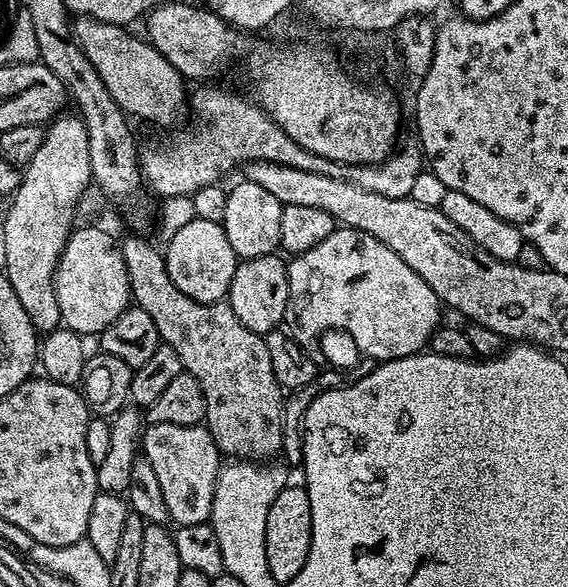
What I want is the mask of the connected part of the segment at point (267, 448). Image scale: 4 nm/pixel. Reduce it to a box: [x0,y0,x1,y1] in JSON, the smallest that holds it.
[119,235,285,463]

